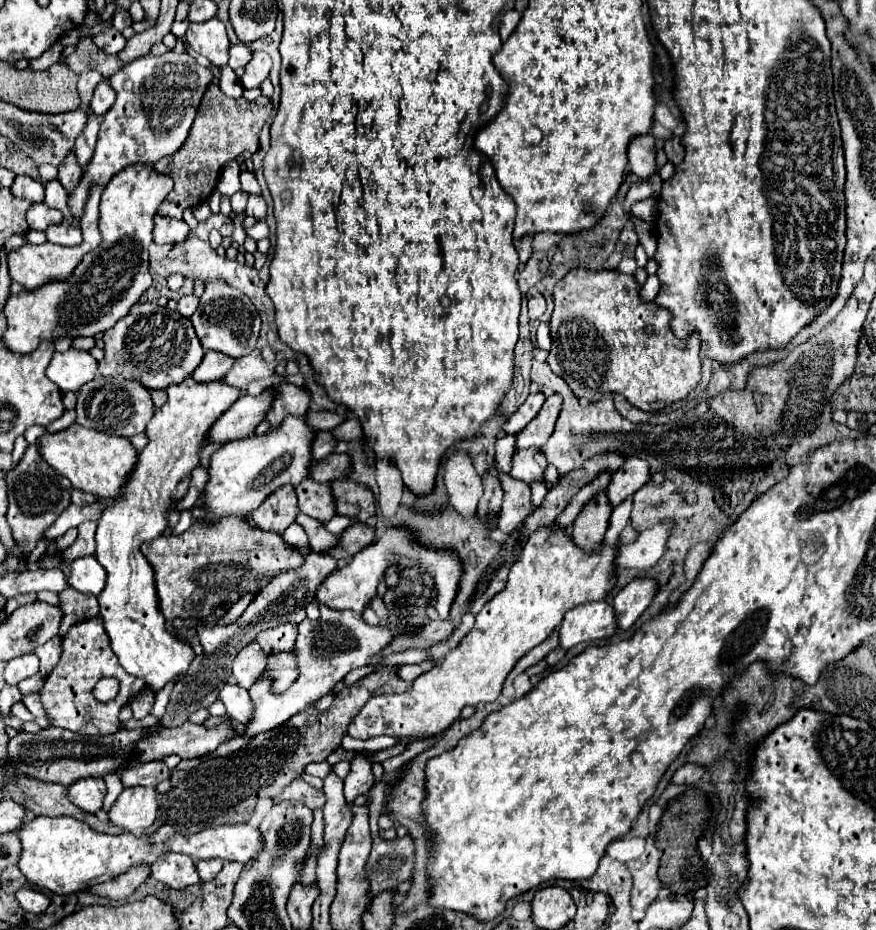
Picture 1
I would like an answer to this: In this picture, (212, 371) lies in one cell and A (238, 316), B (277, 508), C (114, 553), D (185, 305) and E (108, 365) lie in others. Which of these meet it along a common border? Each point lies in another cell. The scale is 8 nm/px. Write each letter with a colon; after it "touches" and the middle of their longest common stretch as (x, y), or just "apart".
A: touches (221, 352)
B: apart
C: touches (204, 381)
D: apart
E: touches (199, 363)

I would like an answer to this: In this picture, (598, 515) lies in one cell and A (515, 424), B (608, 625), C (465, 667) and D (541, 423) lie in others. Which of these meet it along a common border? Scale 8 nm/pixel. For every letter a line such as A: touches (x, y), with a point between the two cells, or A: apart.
A: apart
B: apart
C: touches (584, 550)
D: apart

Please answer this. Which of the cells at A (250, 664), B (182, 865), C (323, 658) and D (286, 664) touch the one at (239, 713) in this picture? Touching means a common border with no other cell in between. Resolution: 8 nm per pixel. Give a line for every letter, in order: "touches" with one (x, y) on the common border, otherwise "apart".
A: touches (239, 685)
B: apart
C: touches (252, 707)
D: apart

